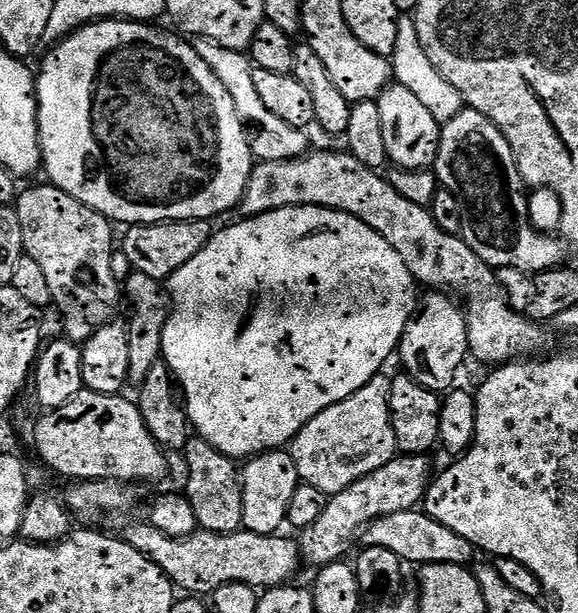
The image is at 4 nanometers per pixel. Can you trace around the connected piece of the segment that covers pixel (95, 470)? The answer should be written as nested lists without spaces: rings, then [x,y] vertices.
[[[81,390],[80,395],[76,398],[71,398],[66,404],[62,404],[57,410],[50,410],[41,413],[35,419],[34,425],[30,431],[30,437],[36,441],[36,452],[41,460],[49,466],[56,474],[61,474],[64,478],[72,478],[68,480],[107,480],[109,482],[122,482],[122,483],[136,483],[148,480],[150,478],[160,478],[168,470],[169,455],[163,450],[162,447],[156,443],[154,436],[150,436],[150,428],[146,428],[146,420],[142,420],[142,412],[139,405],[135,401],[127,402],[124,396],[120,394],[99,394],[93,390]]]

